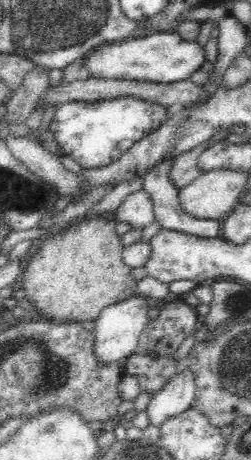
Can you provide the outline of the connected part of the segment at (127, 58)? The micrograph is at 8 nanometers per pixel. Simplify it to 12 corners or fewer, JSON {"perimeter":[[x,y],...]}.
{"perimeter":[[178,32],[107,42],[80,77],[174,83],[204,48]]}

